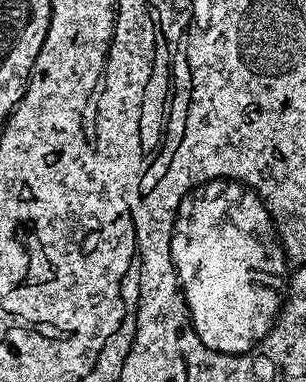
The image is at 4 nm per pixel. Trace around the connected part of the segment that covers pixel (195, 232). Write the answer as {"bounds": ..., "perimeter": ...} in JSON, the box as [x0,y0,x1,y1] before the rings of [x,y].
{"bounds":[172,180,288,354],"perimeter":[[[209,180],[185,197],[176,210],[176,223],[172,225],[172,263],[176,266],[181,291],[190,296],[192,331],[202,344],[206,344],[206,348],[220,354],[247,354],[269,337],[276,299],[282,294],[276,278],[282,277],[288,270],[284,263],[286,248],[280,242],[276,226],[271,219],[264,217],[263,220],[246,210],[246,200],[253,192],[251,185],[242,182]]]}

